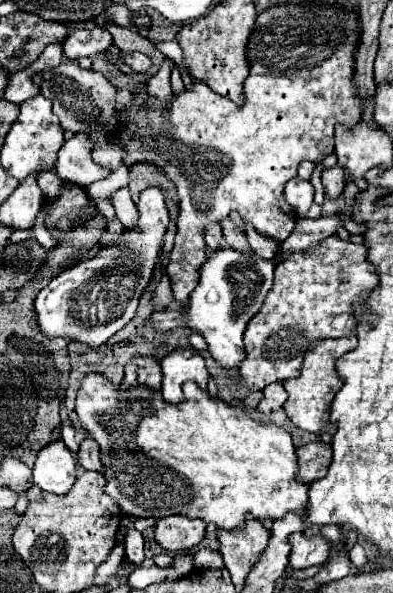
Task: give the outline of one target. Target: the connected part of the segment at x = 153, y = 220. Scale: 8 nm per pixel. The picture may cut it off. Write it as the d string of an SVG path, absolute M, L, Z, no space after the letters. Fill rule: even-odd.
M147 188L135 206L139 220L125 230L125 234L135 234L133 238L117 238L93 258L81 260L73 268L65 268L37 294L35 312L39 328L49 338L63 336L67 340L79 340L89 348L99 348L135 316L139 298L153 278L153 268L159 260L163 236L169 226L169 212L159 188Z

